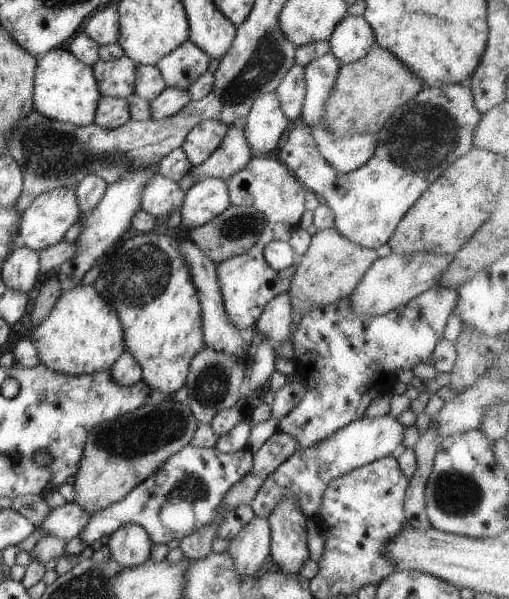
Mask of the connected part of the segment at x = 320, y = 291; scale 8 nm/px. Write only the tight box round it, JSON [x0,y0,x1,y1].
[288,226,377,316]

